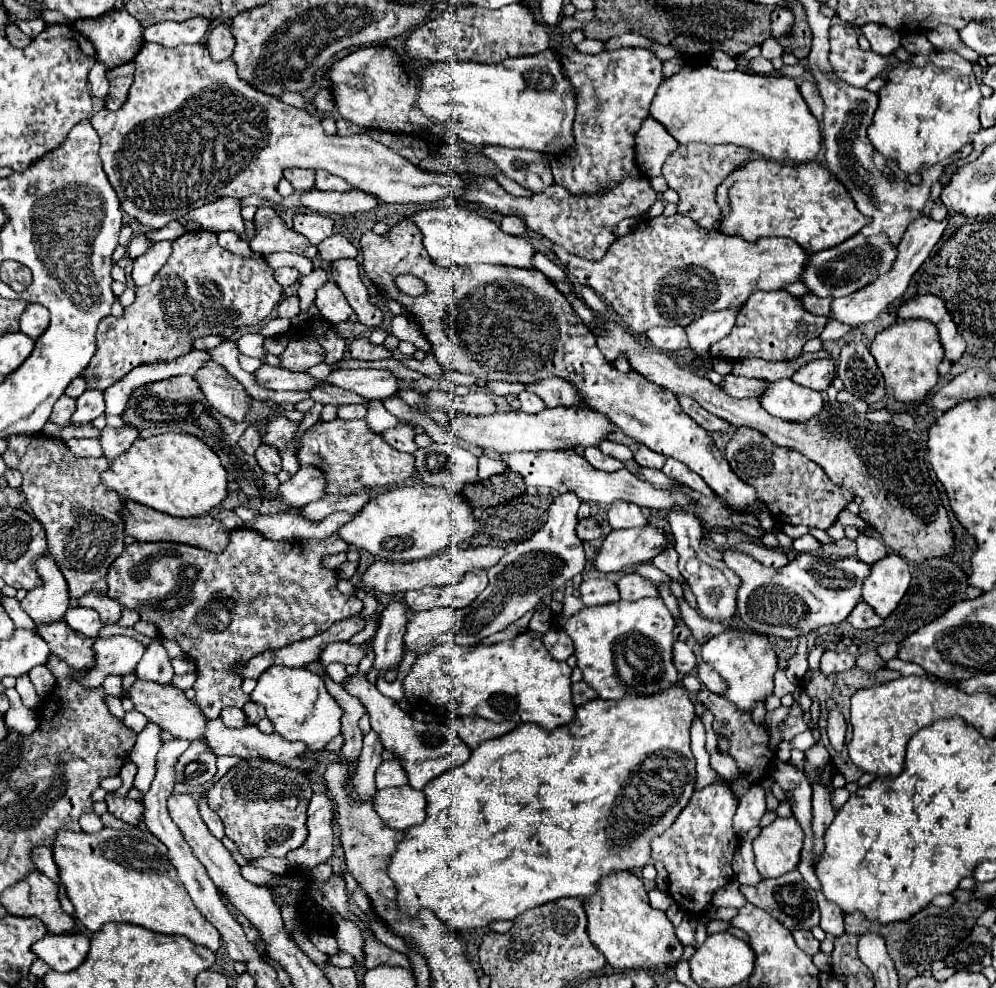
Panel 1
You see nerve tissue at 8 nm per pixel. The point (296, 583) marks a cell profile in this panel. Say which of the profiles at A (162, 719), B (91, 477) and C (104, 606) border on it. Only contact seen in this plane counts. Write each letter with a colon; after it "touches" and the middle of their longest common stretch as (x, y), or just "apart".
A: touches (200, 710)
B: touches (108, 569)
C: touches (115, 599)

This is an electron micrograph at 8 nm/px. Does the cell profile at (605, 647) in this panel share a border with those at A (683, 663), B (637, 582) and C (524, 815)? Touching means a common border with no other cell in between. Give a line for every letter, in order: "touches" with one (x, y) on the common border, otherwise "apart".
A: touches (673, 660)
B: touches (639, 598)
C: touches (637, 696)

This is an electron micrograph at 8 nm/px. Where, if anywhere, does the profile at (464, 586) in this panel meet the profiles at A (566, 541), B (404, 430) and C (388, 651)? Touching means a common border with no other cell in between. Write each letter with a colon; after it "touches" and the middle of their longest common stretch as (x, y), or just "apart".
A: touches (460, 607)
B: apart
C: touches (405, 602)

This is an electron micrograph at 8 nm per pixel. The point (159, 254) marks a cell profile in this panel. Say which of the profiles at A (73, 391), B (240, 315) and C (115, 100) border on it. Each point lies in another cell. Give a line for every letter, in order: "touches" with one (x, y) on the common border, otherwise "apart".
A: apart
B: touches (160, 269)
C: apart

